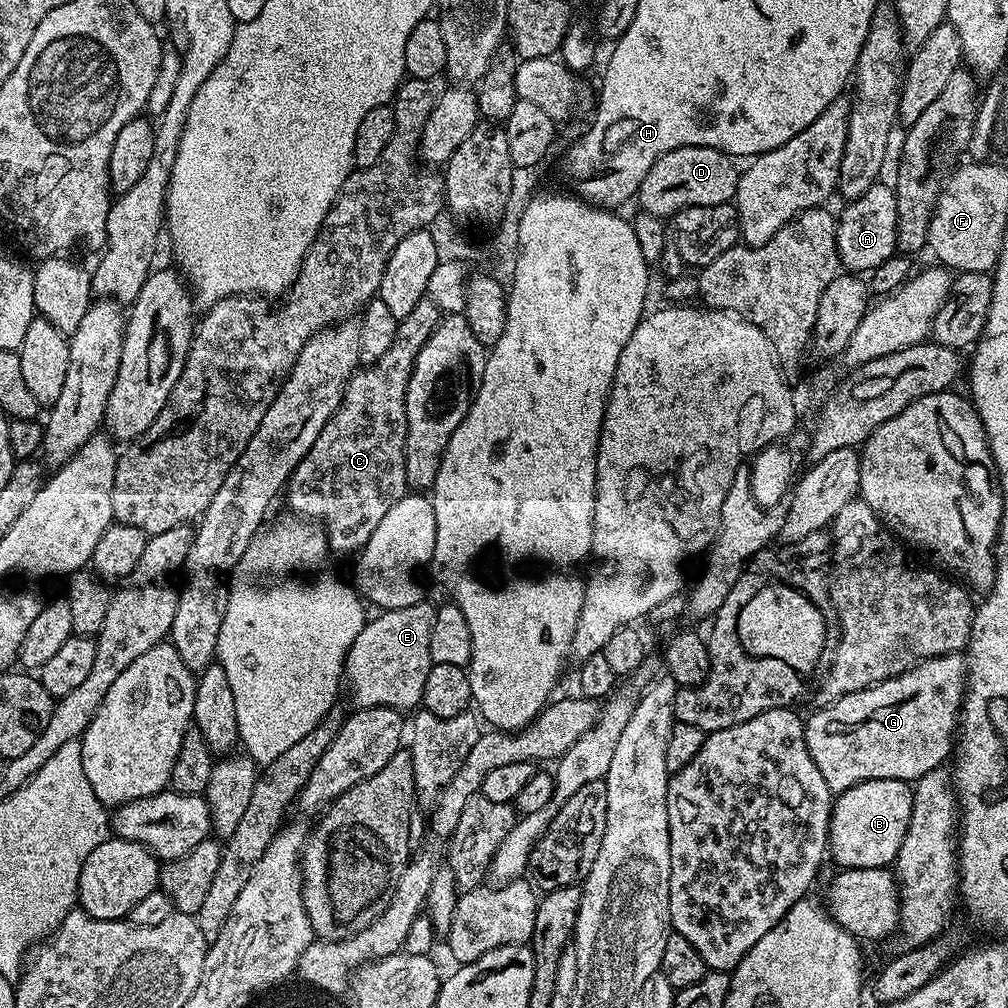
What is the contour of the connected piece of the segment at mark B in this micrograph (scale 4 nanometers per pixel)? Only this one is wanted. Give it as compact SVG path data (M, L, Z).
M868 779L839 793L832 806L828 827L829 855L841 869L889 867L910 824L913 785L902 779Z

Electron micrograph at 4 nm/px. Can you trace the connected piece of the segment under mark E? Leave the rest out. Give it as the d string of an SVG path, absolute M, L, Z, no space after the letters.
M421 602L414 606L402 606L402 610L381 611L376 617L365 623L364 629L354 638L354 646L350 646L348 657L344 663L344 680L346 692L352 695L356 708L387 708L415 709L421 703L426 678L433 666L430 658L430 626L434 626L437 605Z

